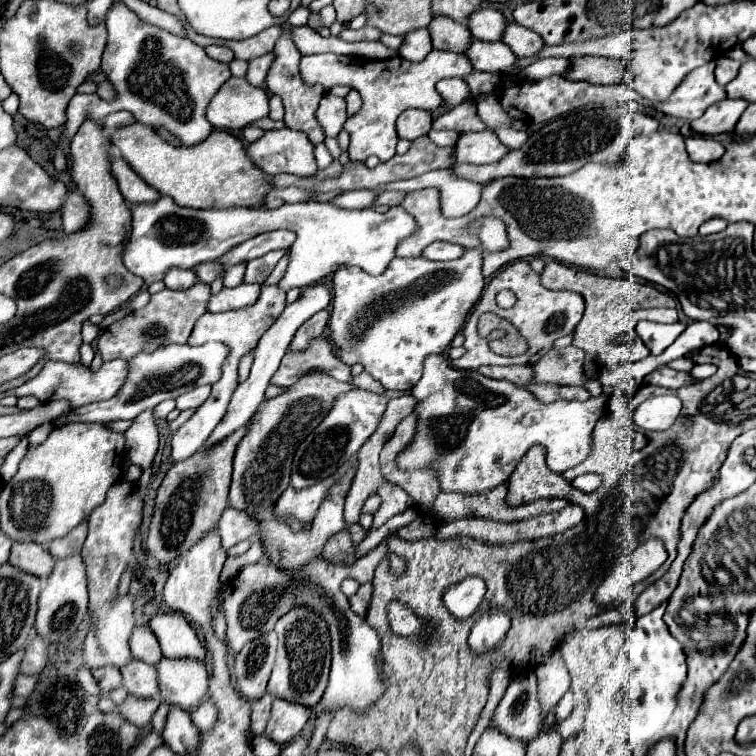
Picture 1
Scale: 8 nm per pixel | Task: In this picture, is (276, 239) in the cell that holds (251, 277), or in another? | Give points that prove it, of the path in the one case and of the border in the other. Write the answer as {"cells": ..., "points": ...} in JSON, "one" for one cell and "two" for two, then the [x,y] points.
{"cells":"two","points":[[246,263],[251,262],[252,260],[254,260],[254,258],[264,256],[264,254],[267,254],[271,251],[281,251],[283,249],[288,249]]}

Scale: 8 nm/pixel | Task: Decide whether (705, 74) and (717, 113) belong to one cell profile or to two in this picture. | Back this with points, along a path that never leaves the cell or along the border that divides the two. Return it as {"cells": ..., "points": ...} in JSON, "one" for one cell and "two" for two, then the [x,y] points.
{"cells":"two","points":[[689,121],[701,118],[712,104],[717,104],[727,98]]}

